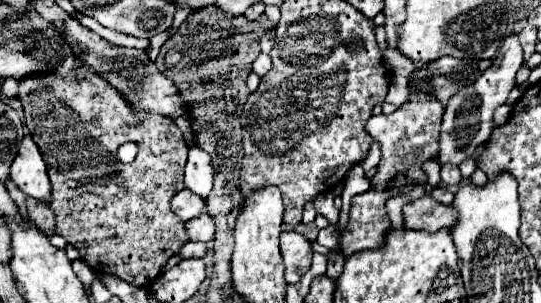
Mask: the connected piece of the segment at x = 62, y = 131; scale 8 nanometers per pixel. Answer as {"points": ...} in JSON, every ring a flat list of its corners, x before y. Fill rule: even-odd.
{"points":[[81,67,81,71,73,71,73,79,65,79,65,77,59,77,59,75,53,75,53,71,49,71,49,75,29,75,29,79,21,79,19,81,19,101,25,109,25,123,31,131,31,137,33,141,37,143,37,147,41,149,41,155,47,163,47,173,49,173,49,179,51,179,51,201,49,201,49,207,51,211,55,213,55,233,59,233,61,237,67,239,67,243,71,243,81,259,99,275,103,273,111,273,111,275,117,275,119,279,131,283,131,285,137,285,137,287,145,287,145,285,151,285,157,275,161,273,161,267,169,261,171,255,175,255,179,251,179,247,183,243,187,243,187,235,185,235,185,229,183,229,183,221,177,219,177,215,171,211,171,197,183,189,183,169,185,169,185,163,187,163,187,143,181,135,181,131,177,129,177,125,163,117,163,115,157,115,157,113,137,113,133,111,127,101,107,83,103,81,99,75,91,73,89,67],[127,141,133,141,137,143,139,147,139,153,135,157,133,163,129,165,123,165,121,161,117,161,115,153,119,149,121,143,127,143]]}

